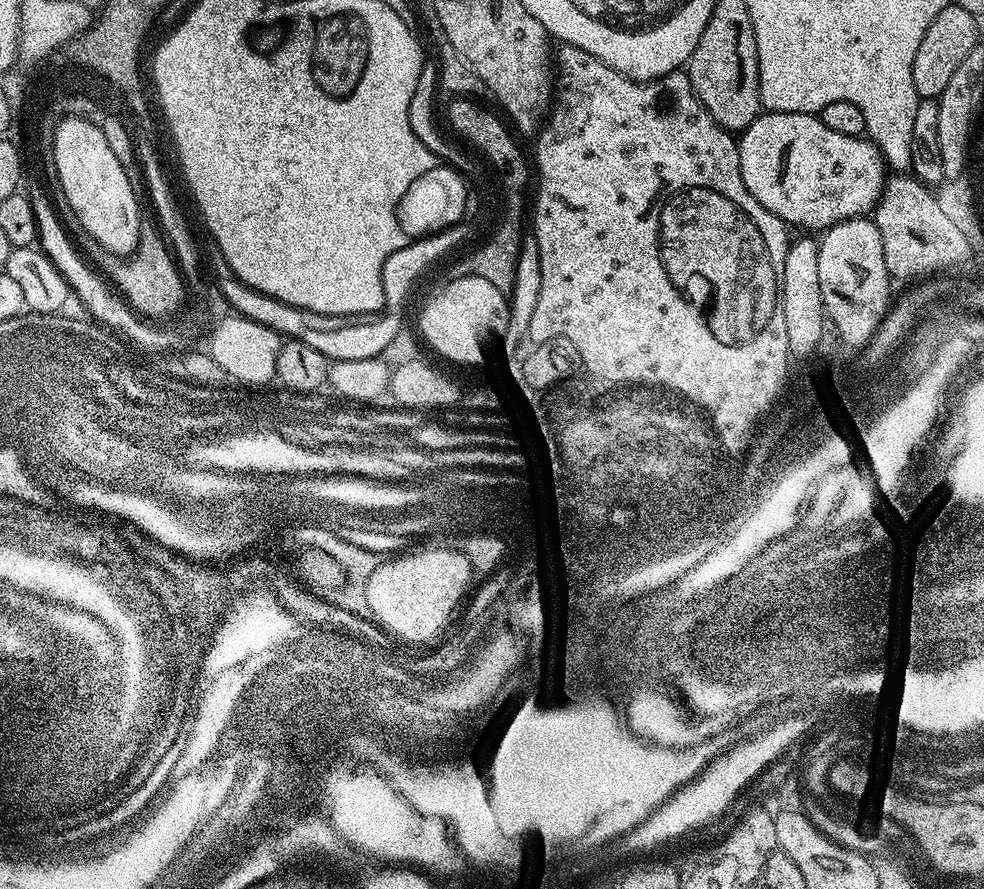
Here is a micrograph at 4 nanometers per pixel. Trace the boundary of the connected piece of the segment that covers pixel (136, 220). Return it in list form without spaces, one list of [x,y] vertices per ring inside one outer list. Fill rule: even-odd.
[[[68,114],[55,125],[50,137],[52,167],[66,194],[66,202],[70,202],[70,210],[74,210],[78,222],[82,222],[89,236],[114,256],[127,258],[140,244],[142,227],[140,204],[128,177],[129,169],[111,150],[95,119],[83,120],[82,117]]]

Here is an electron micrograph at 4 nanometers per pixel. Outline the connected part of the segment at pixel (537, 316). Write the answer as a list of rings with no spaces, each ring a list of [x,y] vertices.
[[[560,44],[554,52],[554,72],[552,107],[535,137],[534,172],[540,175],[540,189],[536,192],[536,213],[532,216],[530,232],[538,242],[542,282],[527,339],[537,345],[555,336],[565,336],[578,346],[581,365],[596,376],[605,376],[616,384],[626,384],[622,386],[634,386],[639,377],[645,376],[691,390],[693,395],[706,398],[706,402],[712,404],[714,398],[718,398],[718,384],[732,378],[732,368],[724,368],[726,364],[722,362],[718,364],[716,348],[722,342],[736,342],[736,338],[752,334],[734,328],[734,302],[768,302],[772,308],[776,272],[782,272],[782,266],[786,266],[789,229],[783,220],[770,214],[770,210],[766,210],[750,190],[746,190],[746,182],[742,182],[737,137],[727,132],[714,120],[706,106],[702,106],[687,71],[677,70],[657,80],[631,80],[606,66],[606,62],[594,58],[594,54],[586,54],[586,50],[578,50],[578,46],[573,44]]]

